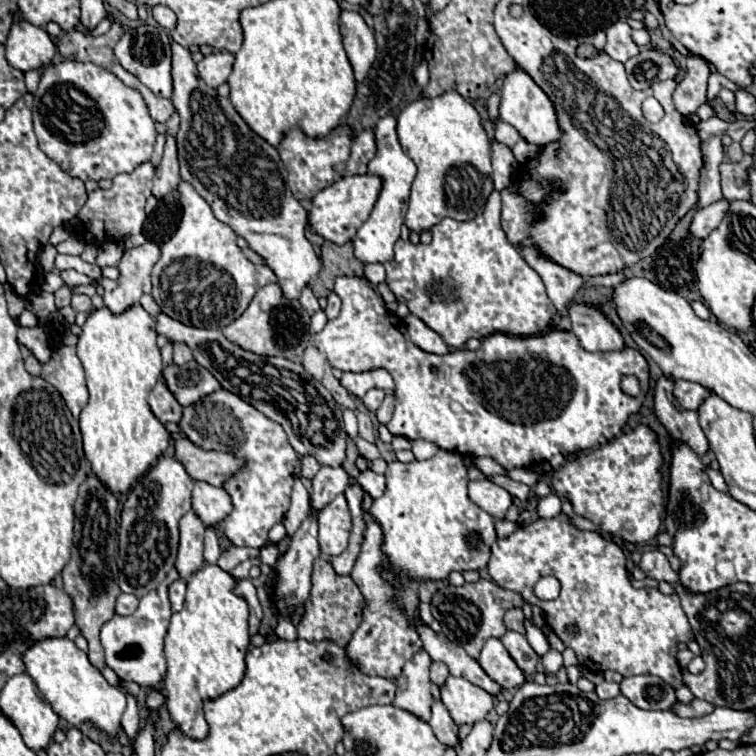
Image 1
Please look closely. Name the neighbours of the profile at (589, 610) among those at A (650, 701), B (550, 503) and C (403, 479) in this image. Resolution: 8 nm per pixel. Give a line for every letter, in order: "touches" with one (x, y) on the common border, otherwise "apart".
A: touches (654, 675)
B: touches (550, 517)
C: touches (490, 552)

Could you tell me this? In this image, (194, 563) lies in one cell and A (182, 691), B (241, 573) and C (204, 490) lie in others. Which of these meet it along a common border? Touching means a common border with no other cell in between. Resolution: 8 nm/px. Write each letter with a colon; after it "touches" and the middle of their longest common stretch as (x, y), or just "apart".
A: touches (195, 572)
B: apart
C: touches (200, 518)

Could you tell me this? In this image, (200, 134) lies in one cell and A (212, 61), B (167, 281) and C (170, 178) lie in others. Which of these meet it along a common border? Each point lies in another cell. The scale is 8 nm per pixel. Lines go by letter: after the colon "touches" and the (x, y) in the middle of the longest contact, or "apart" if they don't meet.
A: touches (202, 79)
B: touches (210, 207)
C: touches (177, 157)

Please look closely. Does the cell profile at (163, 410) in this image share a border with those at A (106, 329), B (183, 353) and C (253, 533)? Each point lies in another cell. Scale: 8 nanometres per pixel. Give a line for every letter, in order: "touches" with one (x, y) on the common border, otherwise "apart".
A: touches (149, 405)
B: apart
C: touches (182, 415)

